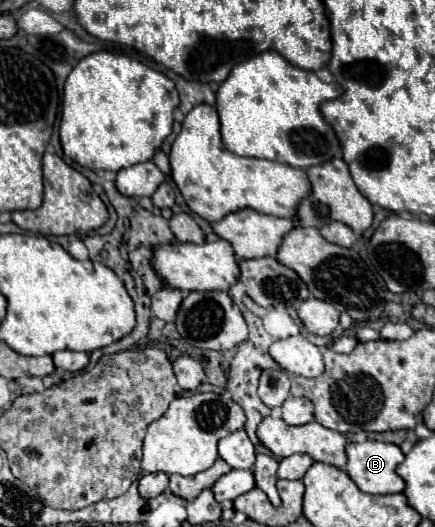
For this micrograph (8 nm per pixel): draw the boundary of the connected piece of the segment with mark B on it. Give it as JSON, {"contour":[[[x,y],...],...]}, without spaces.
{"contour":[[[363,441],[347,445],[347,473],[365,493],[403,493],[405,481],[397,475],[397,465],[405,459],[393,443]]]}

